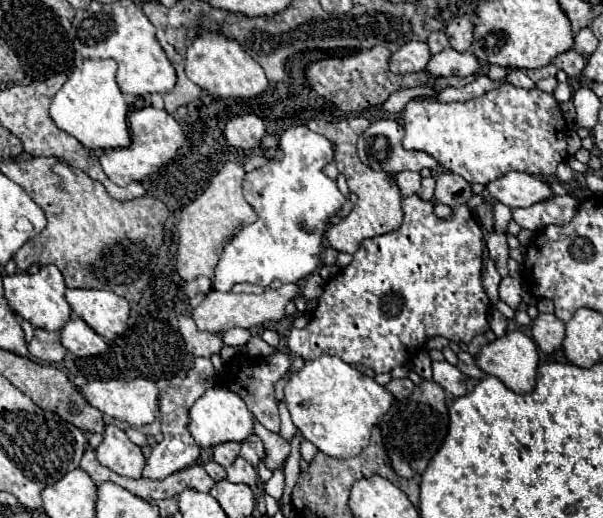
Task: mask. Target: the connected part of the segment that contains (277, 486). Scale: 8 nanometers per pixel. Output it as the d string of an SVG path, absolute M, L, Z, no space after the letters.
M277 469L273 477L265 483L265 493L269 493L279 501L283 497L283 489L285 489L285 475L283 475L283 469Z

